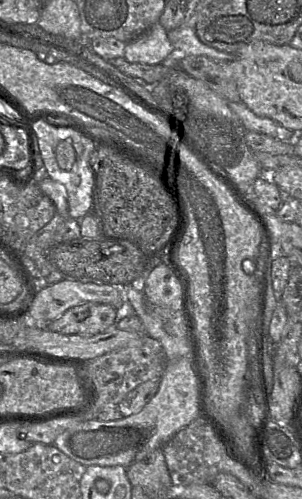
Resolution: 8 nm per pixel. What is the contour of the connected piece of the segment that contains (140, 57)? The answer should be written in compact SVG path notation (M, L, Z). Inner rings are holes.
M158 22L135 40L126 43L124 58L130 63L157 65L171 52L168 32Z

